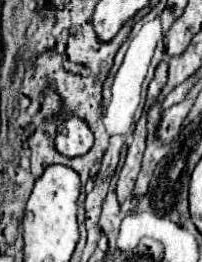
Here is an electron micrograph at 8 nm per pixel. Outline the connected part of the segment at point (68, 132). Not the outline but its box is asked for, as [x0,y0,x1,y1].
[54,117,94,157]

